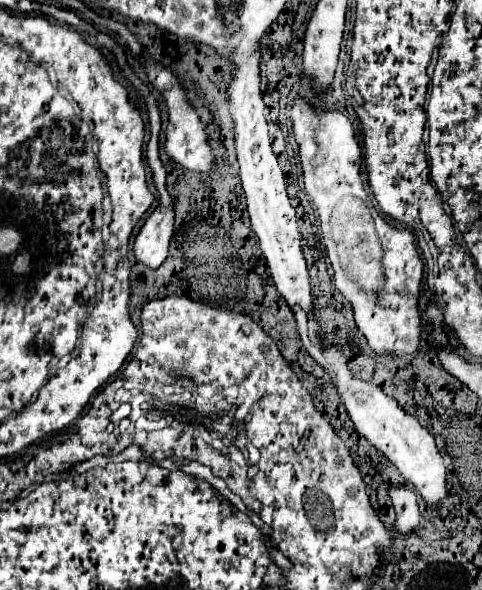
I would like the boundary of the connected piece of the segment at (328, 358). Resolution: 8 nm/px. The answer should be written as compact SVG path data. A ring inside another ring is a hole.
M296 310L296 320L298 320L300 338L302 338L308 354L332 374L332 380L338 386L338 394L340 394L356 430L380 454L384 454L384 458L388 458L398 468L400 476L404 478L404 486L418 492L428 510L438 512L440 504L448 498L448 486L446 486L446 466L444 466L442 454L436 448L434 436L424 426L420 426L420 422L414 416L406 414L390 396L386 396L382 392L382 388L372 386L372 384L362 382L356 376L352 376L346 366L346 358L340 354L338 348L328 346L328 344L322 352L318 348L314 348L308 338L308 332L306 332L306 314L302 314L302 310Z

